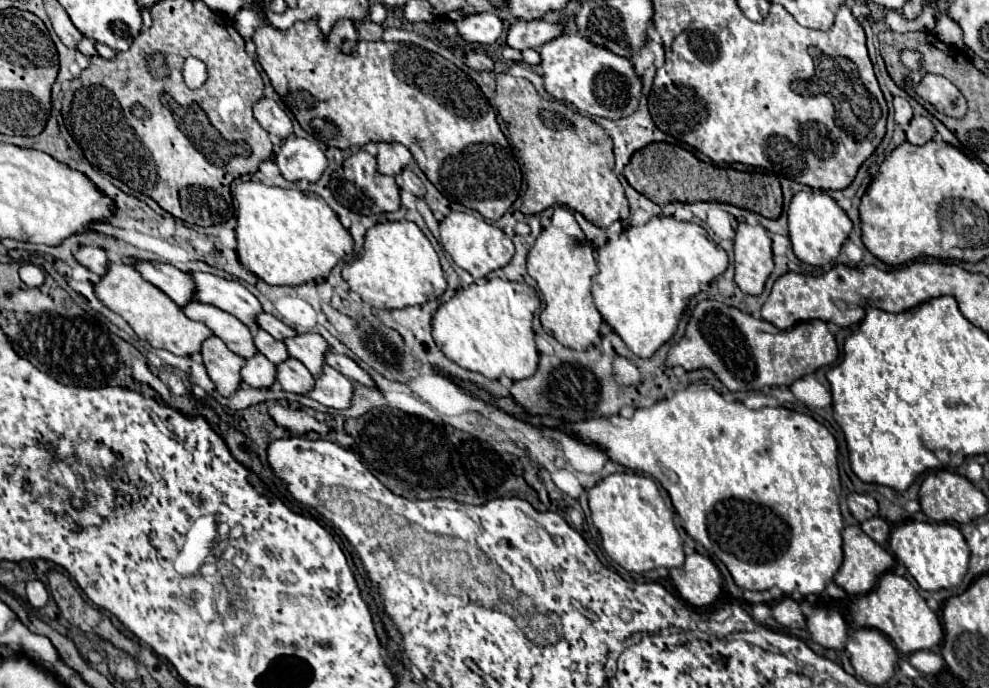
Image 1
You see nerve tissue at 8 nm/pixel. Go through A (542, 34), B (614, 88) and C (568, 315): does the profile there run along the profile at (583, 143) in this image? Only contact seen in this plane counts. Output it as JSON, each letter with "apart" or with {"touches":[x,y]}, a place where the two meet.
{"A":"apart","B":{"touches":[568,105]},"C":{"touches":[565,206]}}

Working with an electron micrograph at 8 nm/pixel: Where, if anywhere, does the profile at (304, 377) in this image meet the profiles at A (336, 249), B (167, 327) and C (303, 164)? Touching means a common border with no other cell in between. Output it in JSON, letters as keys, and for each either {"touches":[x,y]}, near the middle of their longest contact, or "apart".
{"A":"apart","B":"apart","C":"apart"}

